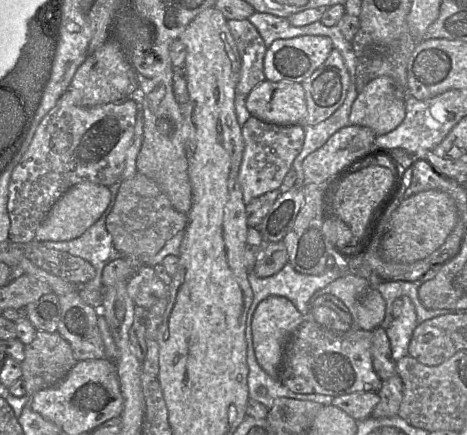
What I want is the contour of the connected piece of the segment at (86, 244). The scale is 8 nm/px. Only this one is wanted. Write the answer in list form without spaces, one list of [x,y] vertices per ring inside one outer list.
[[[121,181],[109,187],[110,202],[102,216],[80,237],[68,241],[44,241],[41,242],[48,249],[67,252],[70,255],[80,257],[88,261],[95,269],[95,276],[84,284],[74,284],[79,288],[88,290],[102,289],[102,272],[111,261],[122,258],[115,249],[112,238],[106,230],[106,219],[110,214],[120,188]]]

